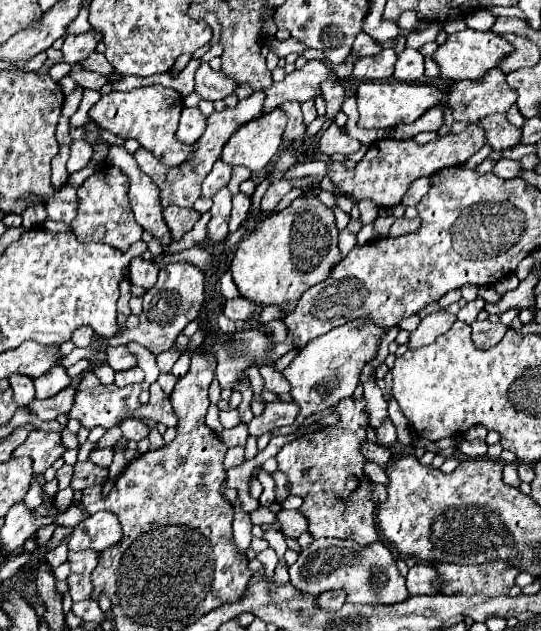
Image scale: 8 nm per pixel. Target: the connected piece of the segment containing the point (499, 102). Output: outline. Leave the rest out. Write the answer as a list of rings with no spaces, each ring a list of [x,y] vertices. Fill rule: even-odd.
[[[492,69],[482,81],[456,81],[448,87],[446,105],[454,121],[474,123],[494,113],[506,113],[516,103],[518,93],[506,83],[502,69]]]

